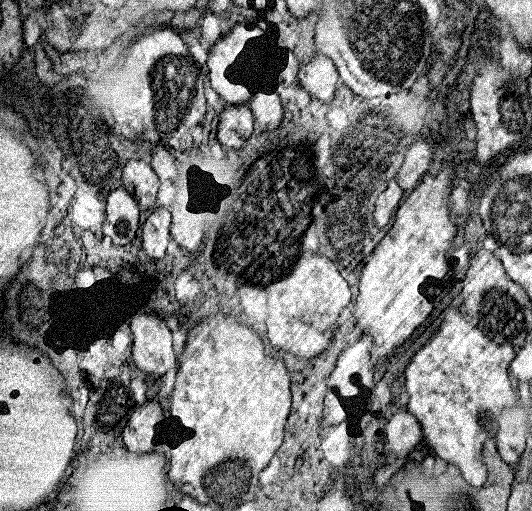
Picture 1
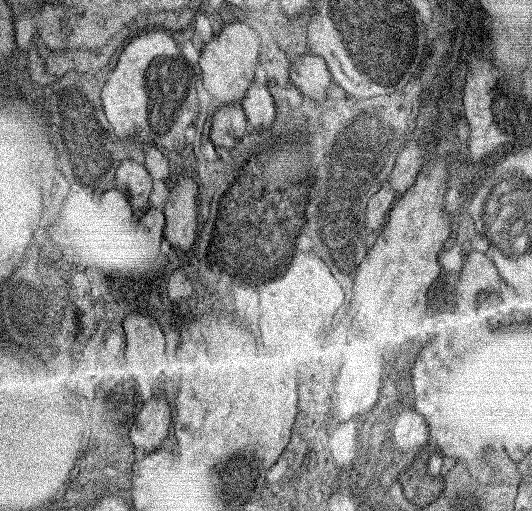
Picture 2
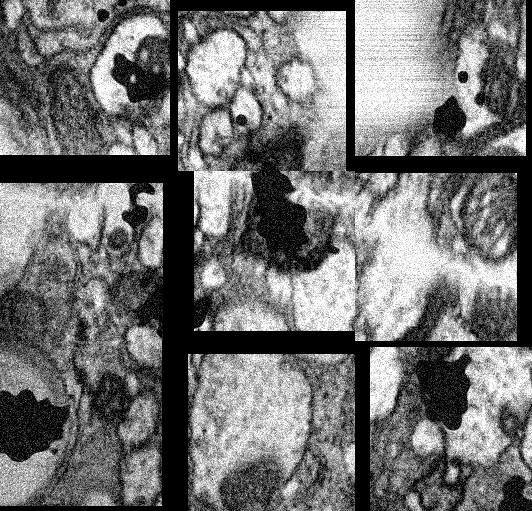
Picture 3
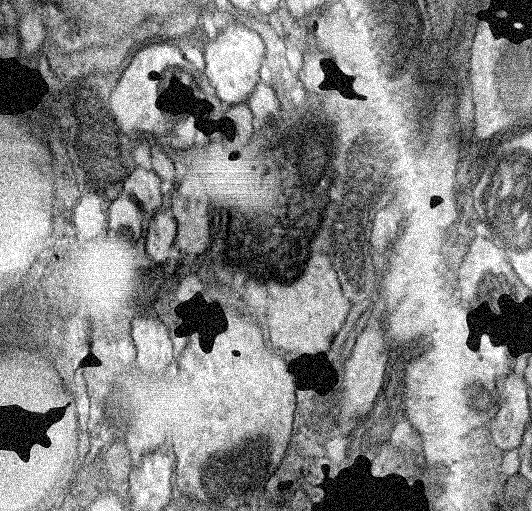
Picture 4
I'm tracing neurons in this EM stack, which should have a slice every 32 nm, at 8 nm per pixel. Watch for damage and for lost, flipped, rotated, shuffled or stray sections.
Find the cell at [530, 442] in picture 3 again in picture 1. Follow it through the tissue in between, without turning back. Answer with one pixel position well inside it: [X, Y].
[511, 441]

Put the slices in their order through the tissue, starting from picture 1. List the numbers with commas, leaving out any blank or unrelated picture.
1, 2, 3, 4

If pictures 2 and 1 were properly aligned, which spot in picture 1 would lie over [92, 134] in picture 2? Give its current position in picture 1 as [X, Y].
[99, 133]

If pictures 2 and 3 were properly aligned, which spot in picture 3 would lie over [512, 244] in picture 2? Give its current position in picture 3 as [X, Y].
[493, 244]

